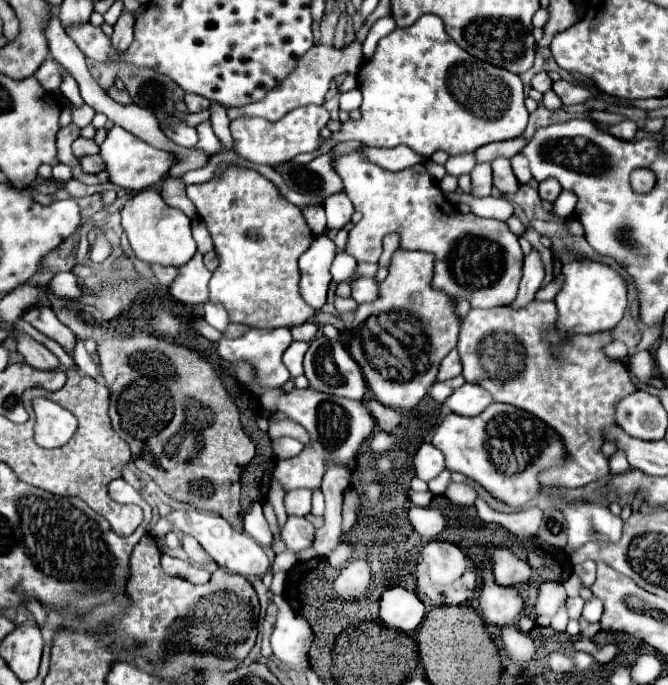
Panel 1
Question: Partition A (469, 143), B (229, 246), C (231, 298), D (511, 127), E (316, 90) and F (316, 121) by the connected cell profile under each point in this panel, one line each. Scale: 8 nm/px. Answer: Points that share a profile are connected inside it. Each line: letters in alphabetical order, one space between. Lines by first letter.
A D
B C
E
F

